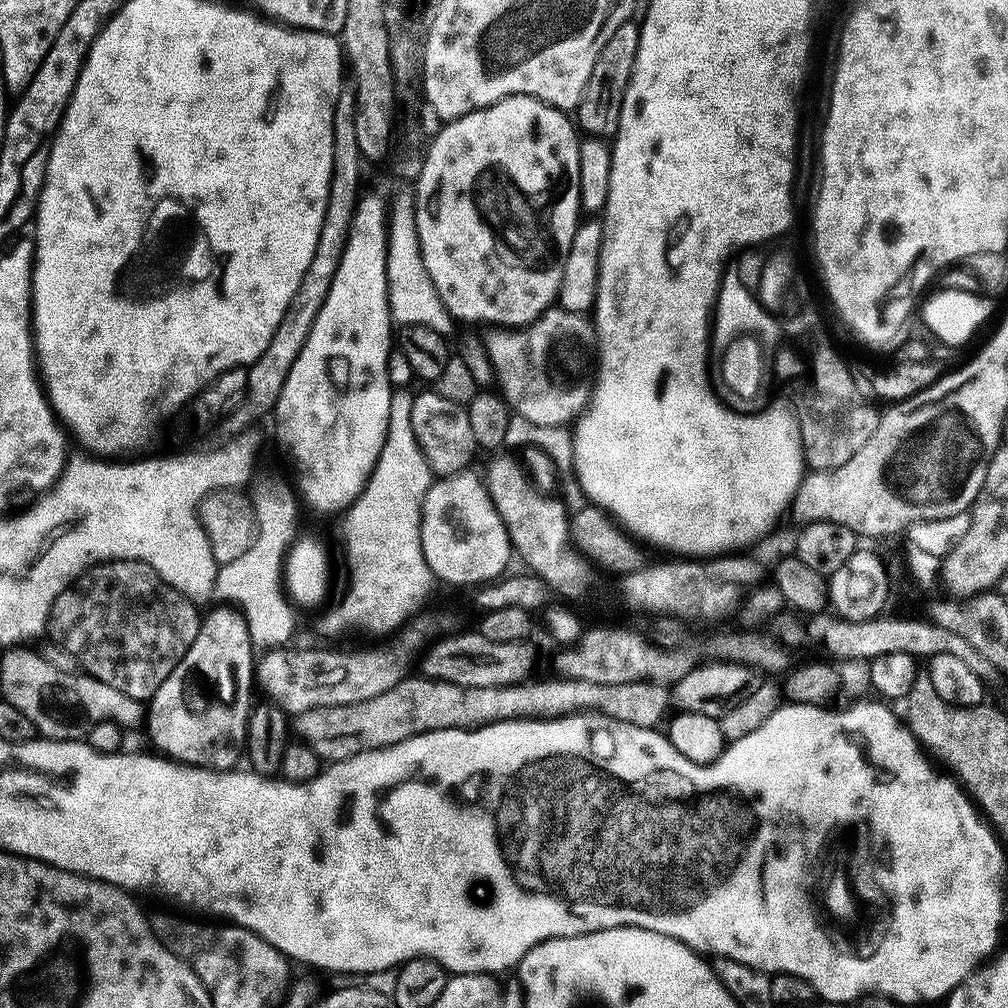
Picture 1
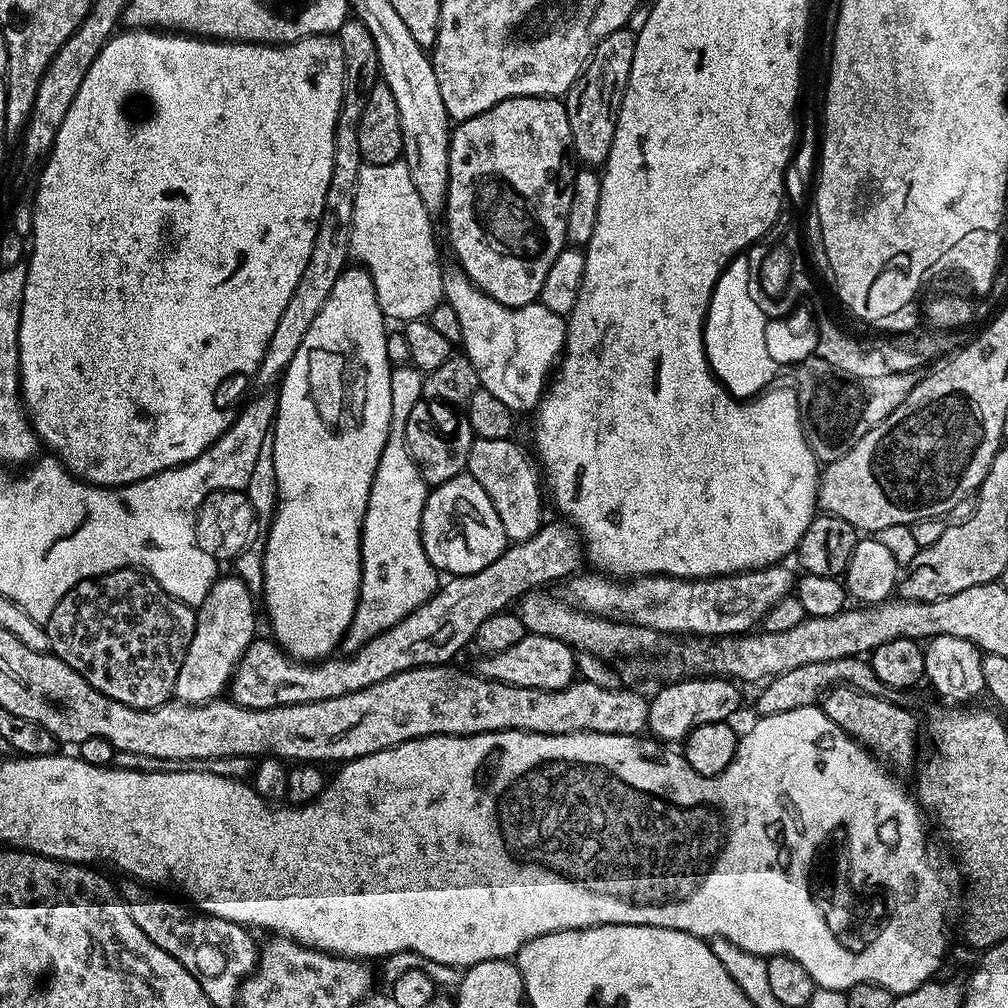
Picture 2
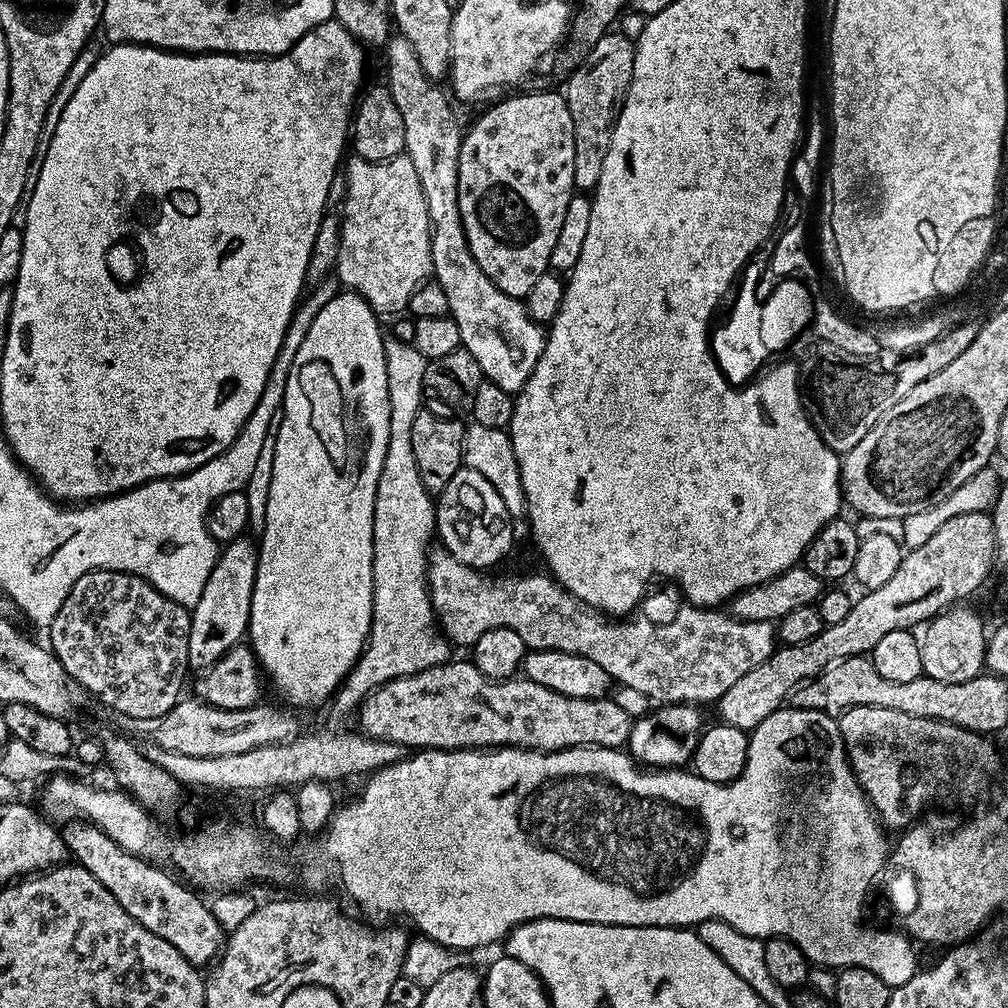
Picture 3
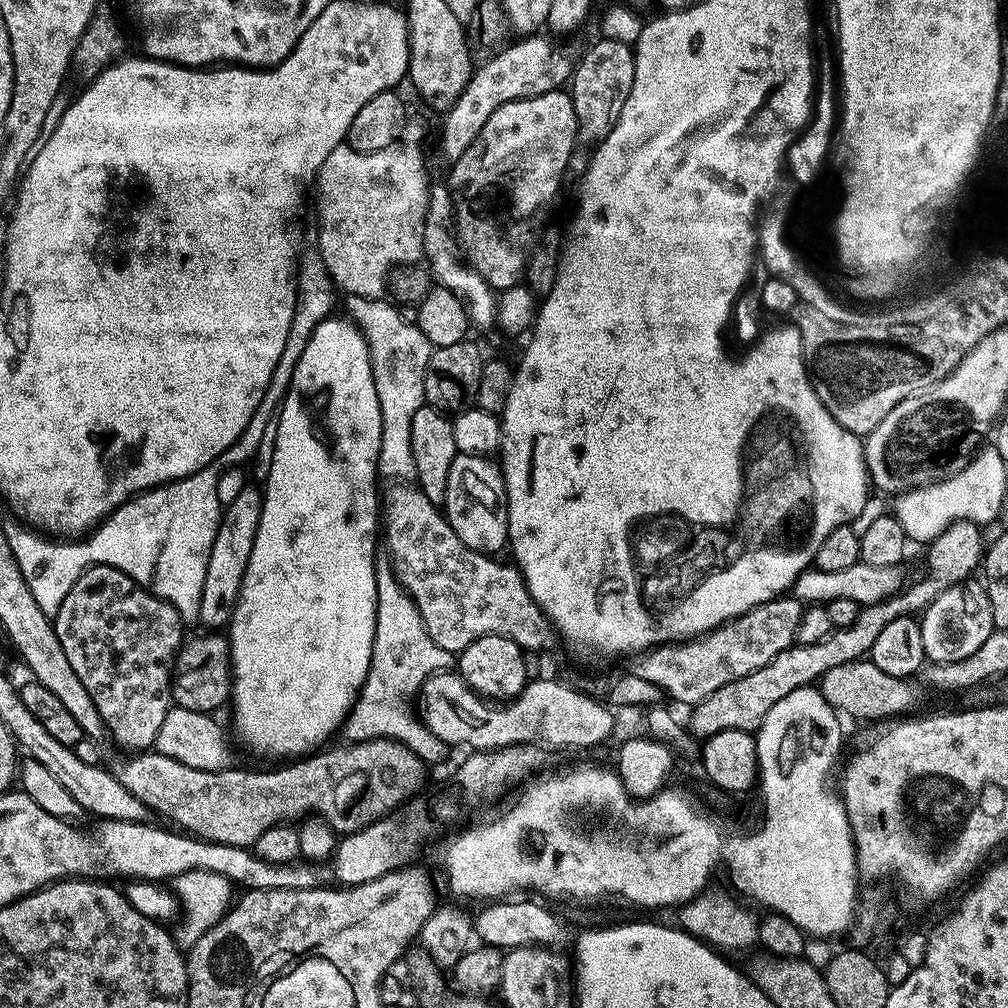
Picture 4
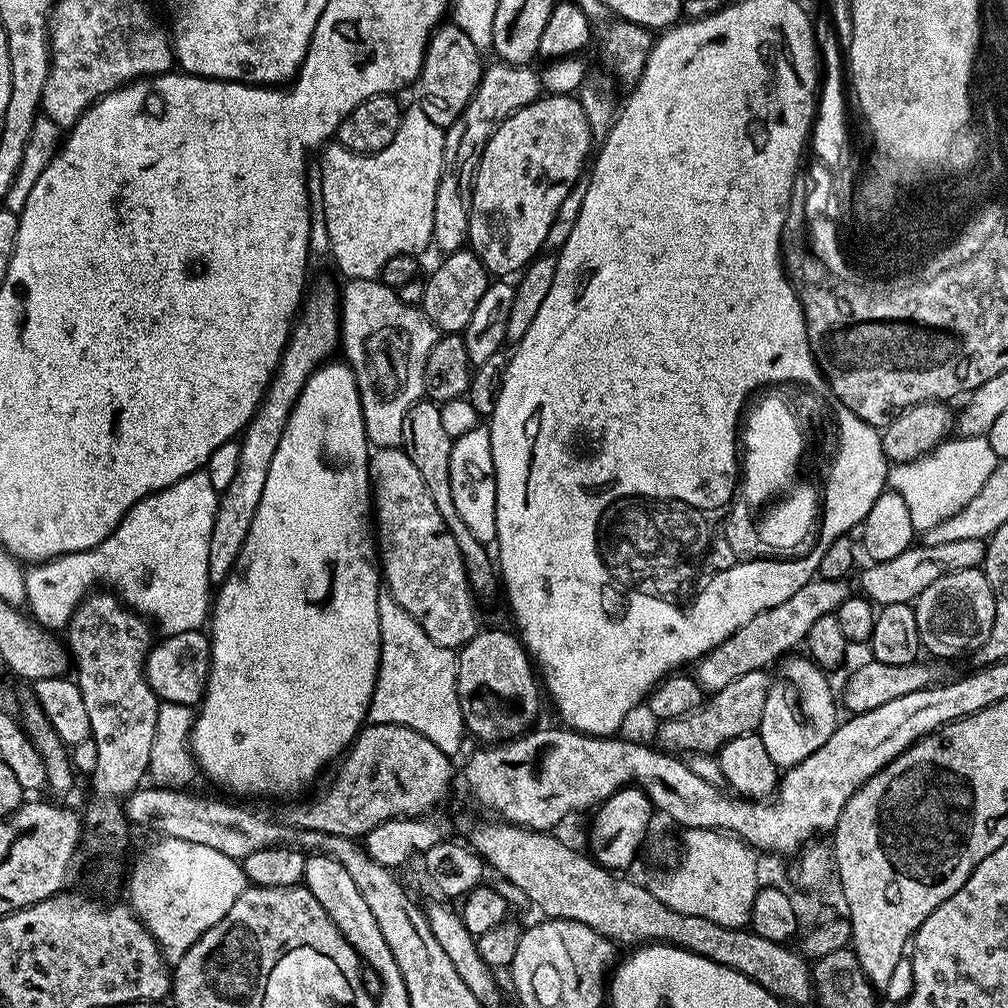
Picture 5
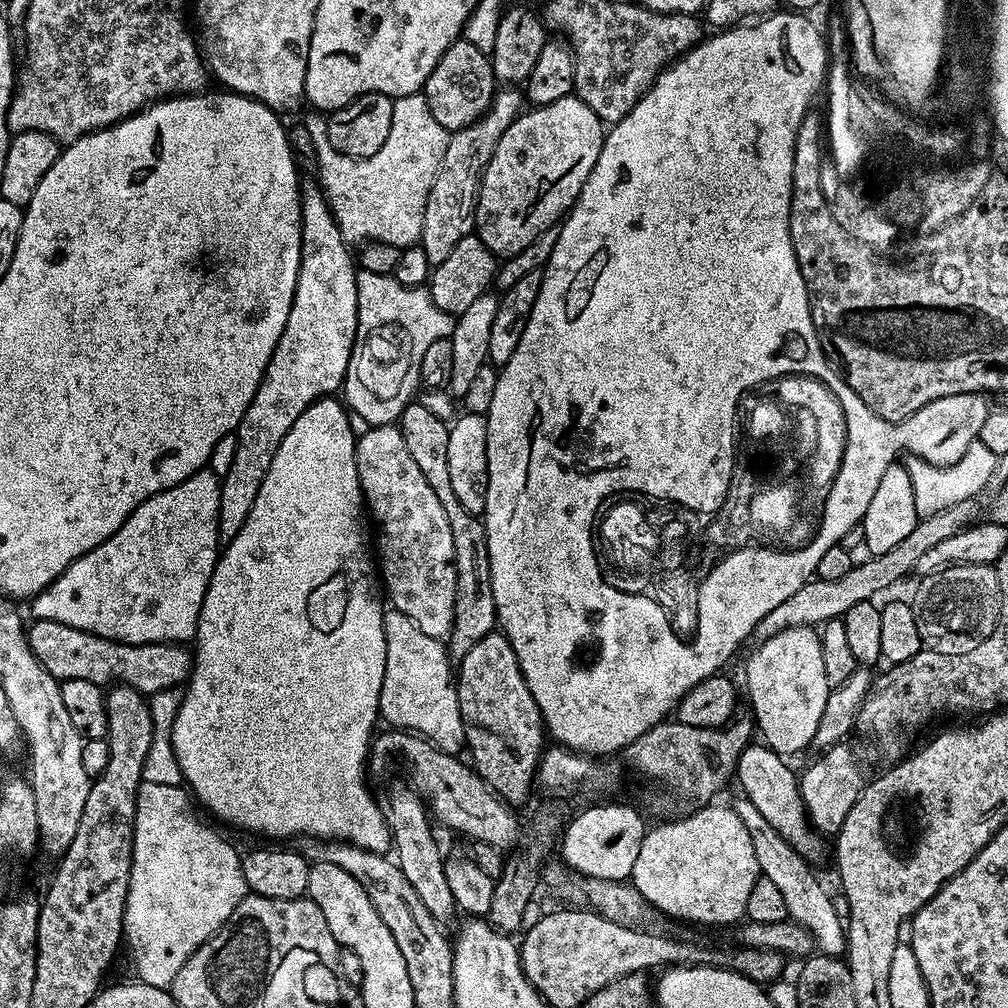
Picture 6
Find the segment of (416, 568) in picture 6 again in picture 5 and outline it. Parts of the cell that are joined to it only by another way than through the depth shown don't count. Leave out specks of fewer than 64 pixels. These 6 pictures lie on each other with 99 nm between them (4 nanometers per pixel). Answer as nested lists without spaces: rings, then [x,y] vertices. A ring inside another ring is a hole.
[[[403,447],[377,448],[368,457],[368,483],[372,486],[378,564],[382,569],[387,595],[398,602],[398,606],[402,606],[402,610],[406,610],[406,614],[410,614],[410,618],[414,618],[414,622],[418,622],[418,626],[422,626],[422,630],[430,634],[432,641],[438,642],[438,646],[453,650],[463,648],[472,641],[481,627],[480,620],[476,617],[477,601],[468,585],[468,575],[462,554],[458,550],[458,542],[454,542],[454,534],[450,534],[442,514],[438,514],[434,498],[430,498],[430,490],[426,490],[426,482],[422,482],[422,474],[418,474],[414,462],[410,462]]]

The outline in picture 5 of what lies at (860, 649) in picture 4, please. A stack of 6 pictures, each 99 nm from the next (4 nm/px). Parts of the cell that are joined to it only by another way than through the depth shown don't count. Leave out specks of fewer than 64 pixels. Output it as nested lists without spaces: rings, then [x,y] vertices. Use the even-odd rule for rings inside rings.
[[[764,670],[742,674],[742,678],[722,686],[722,690],[711,693],[695,712],[673,720],[659,721],[656,732],[659,747],[673,754],[716,754],[726,742],[739,736],[753,735],[762,722],[762,710],[766,710],[766,694],[770,687],[768,674]]]

